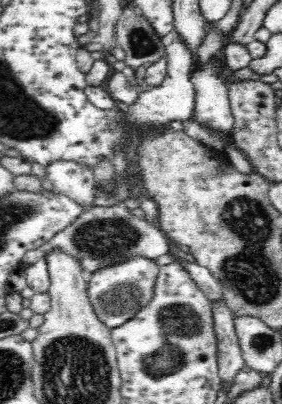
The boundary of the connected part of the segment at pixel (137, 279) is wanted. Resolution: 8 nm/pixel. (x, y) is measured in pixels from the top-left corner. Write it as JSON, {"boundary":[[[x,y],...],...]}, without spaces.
{"boundary":[[[133,255],[129,259],[123,259],[119,263],[89,273],[88,298],[101,323],[113,329],[137,315],[137,312],[153,299],[155,280],[159,275],[160,267],[155,259]]]}

